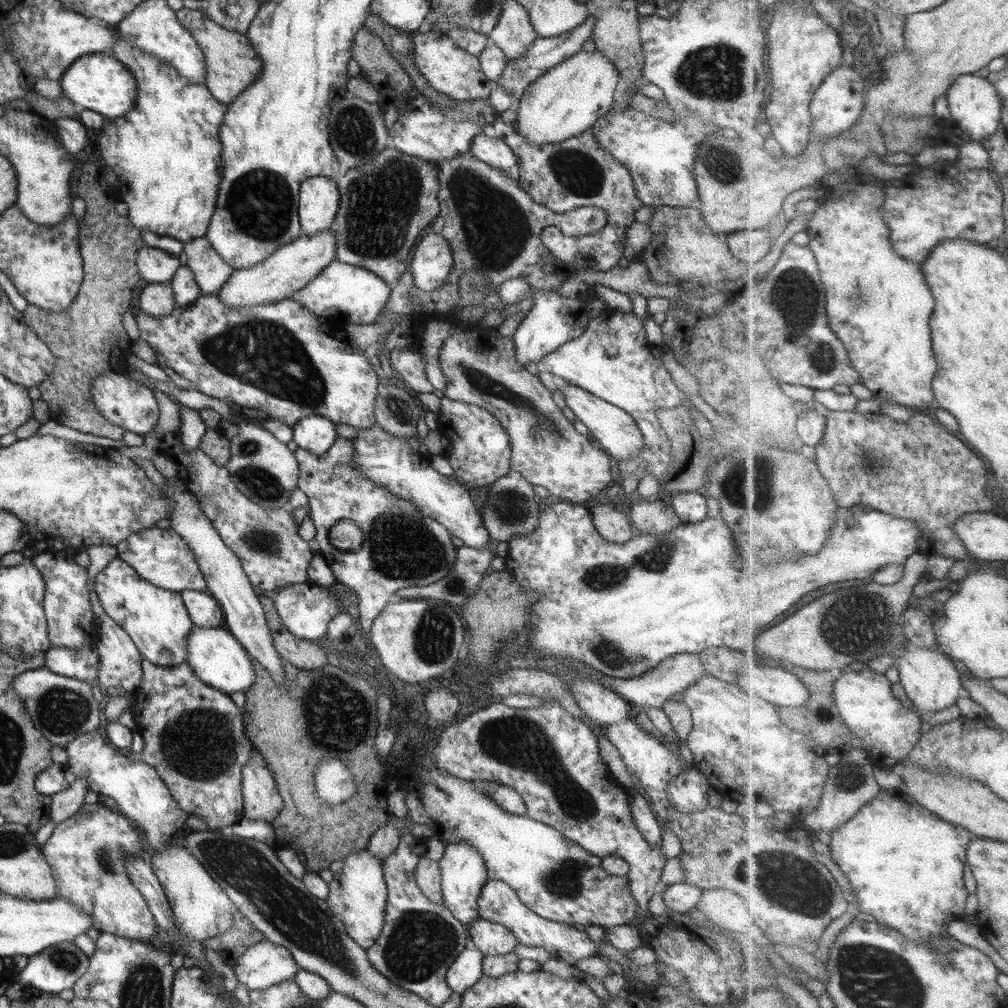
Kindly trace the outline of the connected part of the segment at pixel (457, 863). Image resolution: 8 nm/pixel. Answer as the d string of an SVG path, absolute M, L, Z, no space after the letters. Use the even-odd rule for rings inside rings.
M452 841L446 844L444 855L438 861L441 868L442 897L444 906L450 910L456 920L468 926L480 918L478 916L478 898L482 887L488 882L488 869L478 849L474 849L468 841Z

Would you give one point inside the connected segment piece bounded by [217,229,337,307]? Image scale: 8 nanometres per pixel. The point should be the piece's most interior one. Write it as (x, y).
(291, 267)

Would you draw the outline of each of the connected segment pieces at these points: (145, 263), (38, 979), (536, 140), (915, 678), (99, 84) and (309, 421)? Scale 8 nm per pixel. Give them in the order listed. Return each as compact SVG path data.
M144 244L143 248L138 250L135 266L142 279L165 283L174 278L175 272L180 268L180 260L165 251Z
M61 942L28 957L26 967L19 972L22 987L32 986L41 991L58 994L71 989L87 971L90 957L74 942Z
M598 49L574 54L526 86L514 107L518 113L513 121L518 127L515 134L534 145L556 143L580 135L611 110L618 80L618 69Z
M908 648L904 656L898 658L898 665L901 668L901 683L914 703L925 714L934 714L936 711L958 704L960 697L965 695L965 682L962 672L956 668L954 659L942 648Z
M94 53L78 58L60 78L60 86L62 93L74 101L79 108L93 110L108 118L124 116L136 104L134 75L124 63L120 63L109 53Z
M307 416L292 426L293 440L298 447L324 454L338 439L336 423L324 416Z

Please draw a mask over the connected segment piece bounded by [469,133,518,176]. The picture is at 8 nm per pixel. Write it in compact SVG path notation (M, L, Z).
M477 134L472 138L469 152L478 160L504 170L509 176L517 174L516 153L502 139Z

